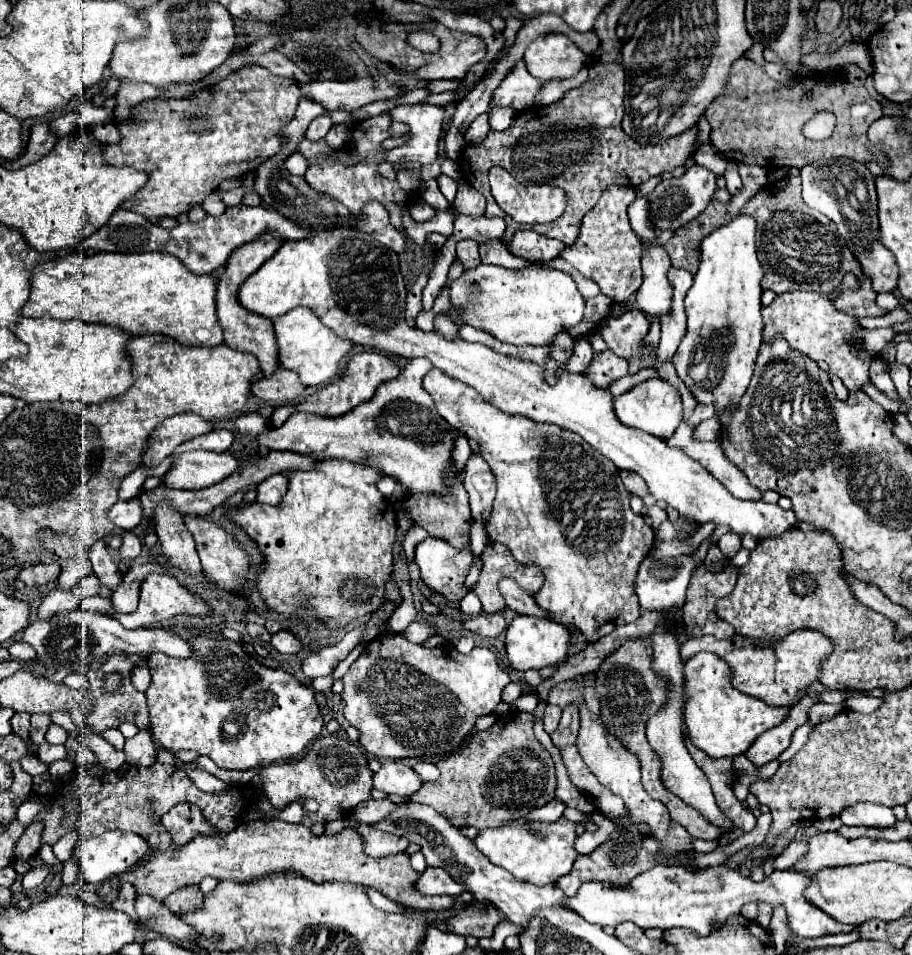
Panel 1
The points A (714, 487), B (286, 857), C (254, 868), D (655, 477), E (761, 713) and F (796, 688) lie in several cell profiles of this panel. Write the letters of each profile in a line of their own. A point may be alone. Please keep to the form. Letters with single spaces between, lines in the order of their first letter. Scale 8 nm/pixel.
A D
B C
E
F

